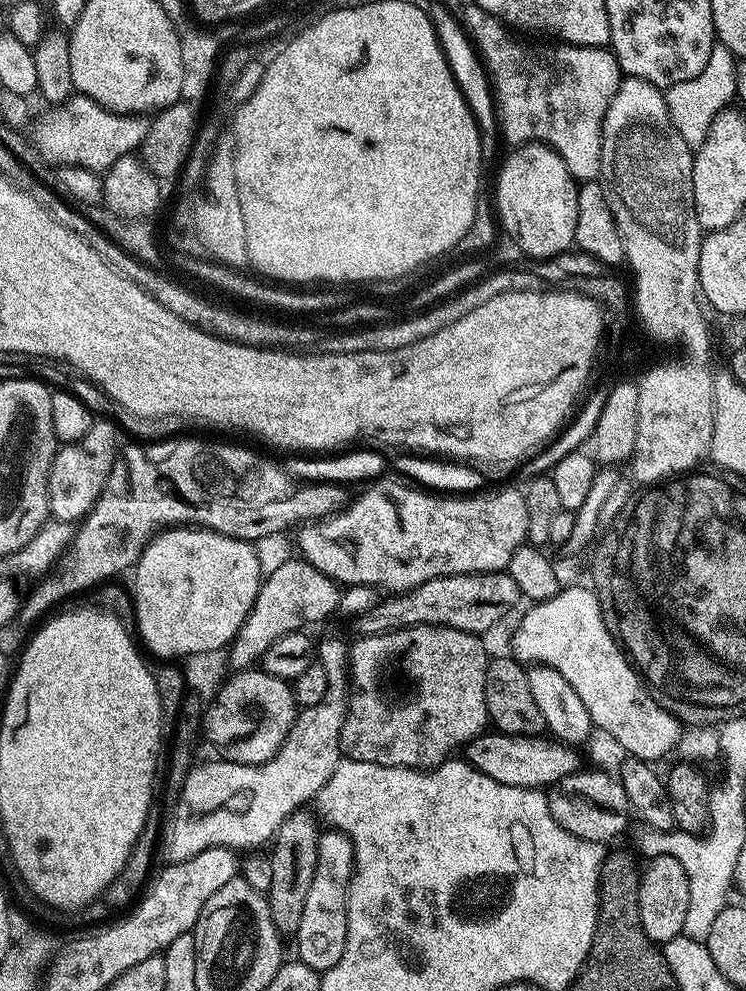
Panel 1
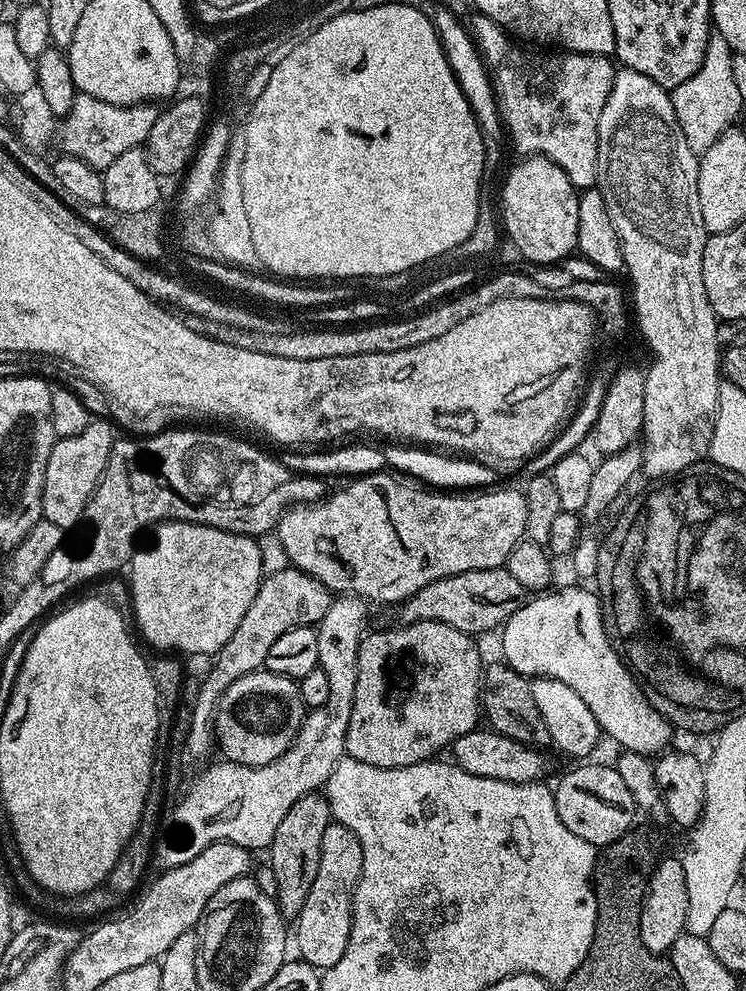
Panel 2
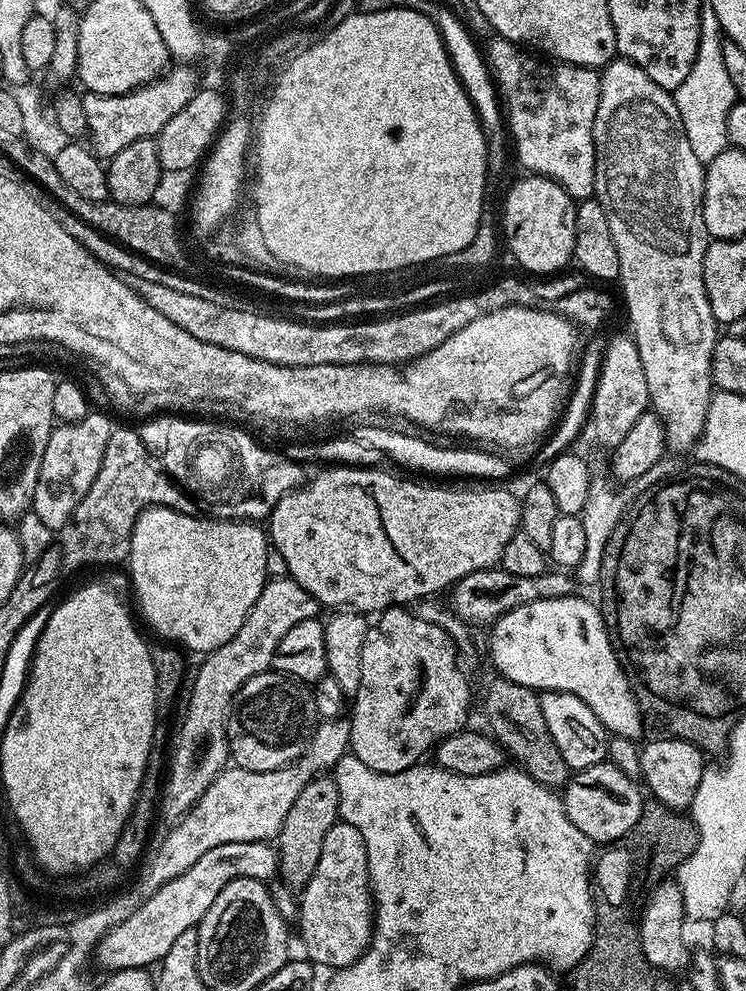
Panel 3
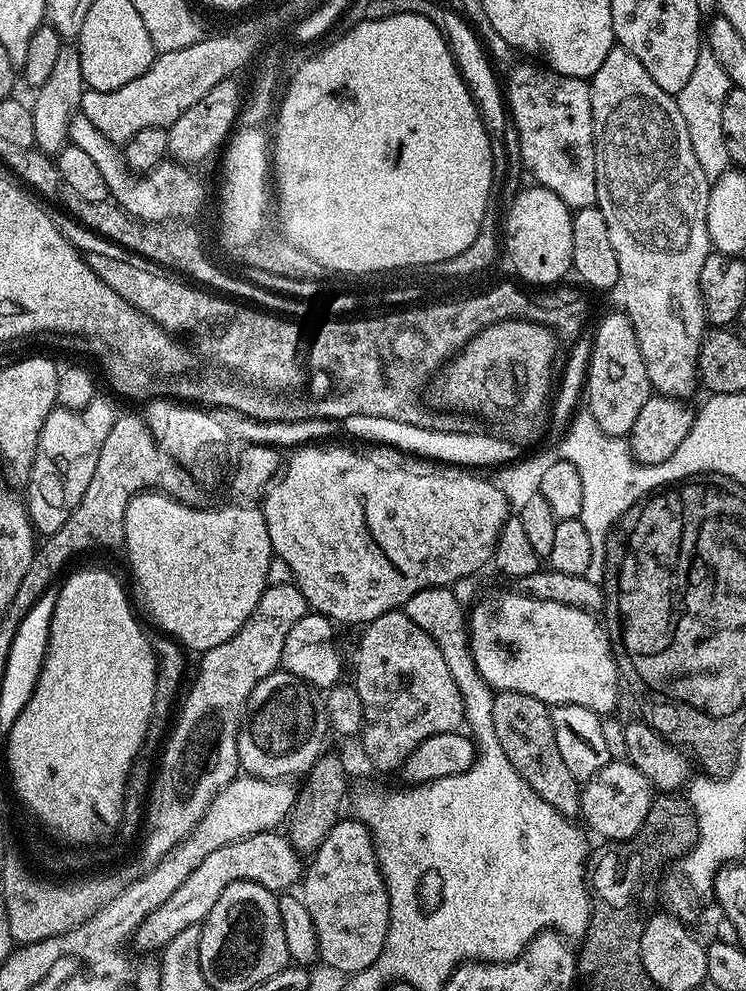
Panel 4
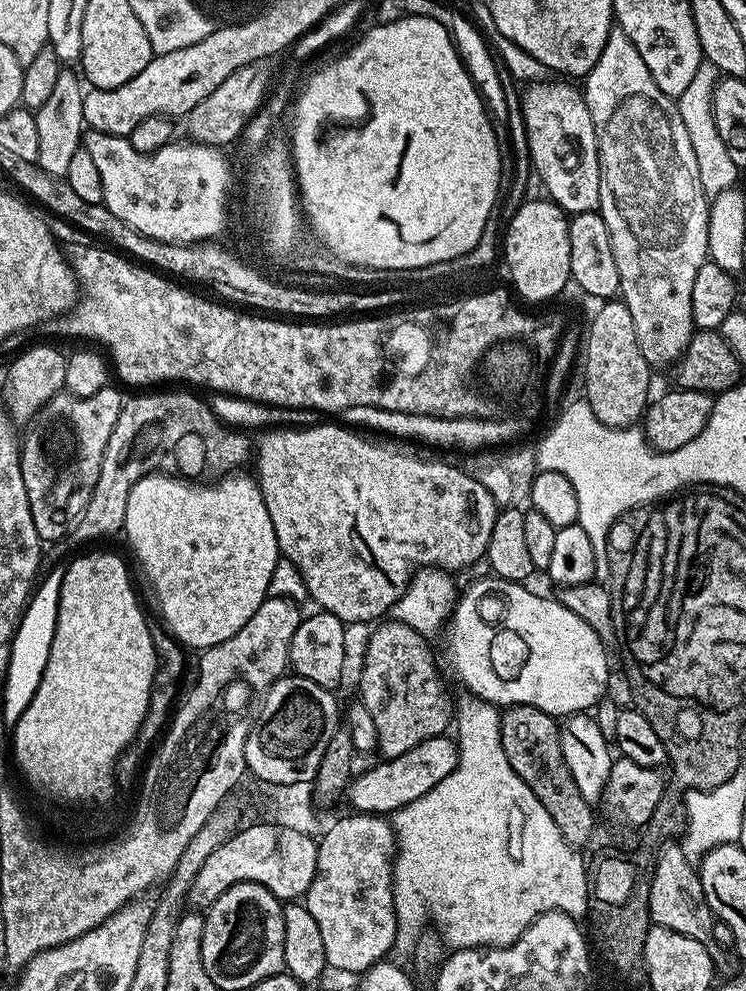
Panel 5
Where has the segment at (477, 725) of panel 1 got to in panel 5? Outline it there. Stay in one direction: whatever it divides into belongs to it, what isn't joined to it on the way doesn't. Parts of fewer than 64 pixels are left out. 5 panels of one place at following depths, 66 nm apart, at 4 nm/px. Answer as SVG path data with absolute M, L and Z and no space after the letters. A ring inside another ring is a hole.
M391 618L373 628L376 629L364 648L358 696L374 718L379 755L387 758L414 750L414 746L426 742L426 738L445 735L452 720L452 708L448 705L436 660L428 649L429 641L408 624Z

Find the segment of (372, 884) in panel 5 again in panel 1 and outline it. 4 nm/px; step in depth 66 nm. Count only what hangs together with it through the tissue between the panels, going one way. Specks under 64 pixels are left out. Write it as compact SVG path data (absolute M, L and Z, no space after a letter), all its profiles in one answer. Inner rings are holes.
M335 830L321 831L314 882L310 886L310 894L306 894L300 931L294 936L295 955L306 966L321 974L336 965L338 958L342 958L342 950L346 946L348 887L352 881L355 863L356 852L352 848L352 839L346 833Z

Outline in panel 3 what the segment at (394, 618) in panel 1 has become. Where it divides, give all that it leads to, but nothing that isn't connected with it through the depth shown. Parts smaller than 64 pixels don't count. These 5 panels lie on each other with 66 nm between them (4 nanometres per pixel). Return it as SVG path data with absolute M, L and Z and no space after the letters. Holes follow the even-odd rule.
M499 566L483 568L474 574L466 574L466 578L457 580L452 585L450 607L452 613L469 626L475 626L475 624L492 626L501 616L523 604L573 595L577 591L578 584L573 577L572 581L568 576L571 575L564 570L546 570L540 576L522 578L510 574Z

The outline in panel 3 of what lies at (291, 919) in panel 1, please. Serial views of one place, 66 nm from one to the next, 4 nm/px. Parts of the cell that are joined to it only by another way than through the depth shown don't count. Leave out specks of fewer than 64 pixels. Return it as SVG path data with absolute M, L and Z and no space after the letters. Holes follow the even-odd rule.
M328 774L315 776L299 791L294 806L287 811L279 835L274 840L279 879L293 890L303 890L306 882L310 882L310 877L314 875L318 858L322 858L322 842L326 839L326 834L330 834L330 826L334 826L339 820L340 799L335 779Z

